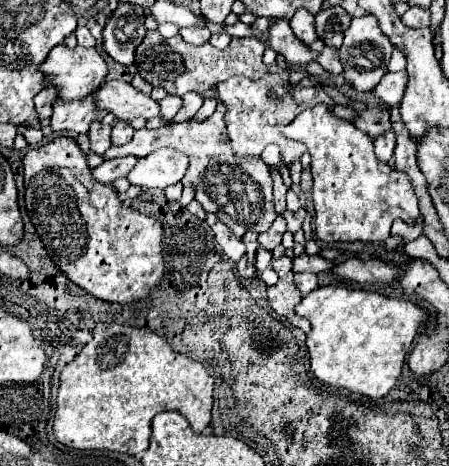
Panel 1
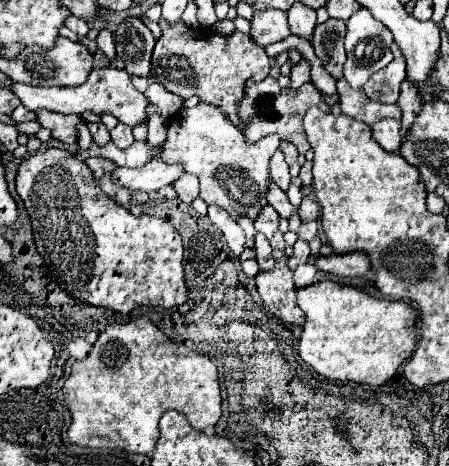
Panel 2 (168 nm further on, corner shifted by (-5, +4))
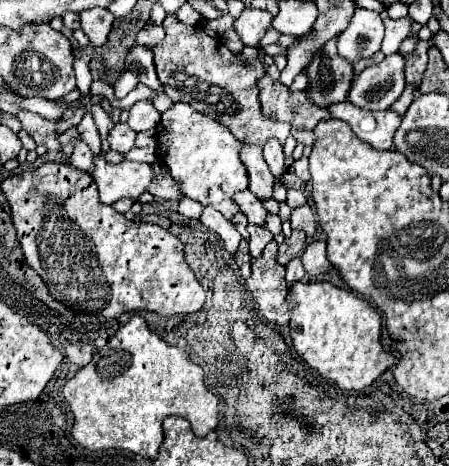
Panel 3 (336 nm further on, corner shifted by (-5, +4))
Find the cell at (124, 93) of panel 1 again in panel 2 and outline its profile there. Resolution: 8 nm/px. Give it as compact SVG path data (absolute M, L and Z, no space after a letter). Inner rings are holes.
M115 67L93 69L87 83L83 83L79 87L71 87L71 89L69 87L33 87L33 85L25 85L25 83L15 83L13 91L21 99L21 103L31 111L49 109L49 111L57 111L57 113L65 113L65 115L83 115L85 111L93 111L95 115L111 113L121 123L131 125L131 127L137 125L139 121L147 119L145 107L147 107L149 99L133 87L131 77L127 75L125 69L115 69Z

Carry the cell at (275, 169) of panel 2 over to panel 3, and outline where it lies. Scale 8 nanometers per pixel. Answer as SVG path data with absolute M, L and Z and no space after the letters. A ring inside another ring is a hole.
M273 137L273 139L267 139L267 143L263 145L263 157L271 169L271 173L275 177L281 177L283 175L283 163L285 163L285 155L283 155L283 147L281 143Z

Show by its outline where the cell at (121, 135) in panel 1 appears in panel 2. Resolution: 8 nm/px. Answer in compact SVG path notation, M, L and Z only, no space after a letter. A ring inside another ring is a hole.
M119 123L119 125L111 131L111 139L113 139L113 143L115 143L119 149L129 147L129 145L135 141L135 139L133 139L133 127Z

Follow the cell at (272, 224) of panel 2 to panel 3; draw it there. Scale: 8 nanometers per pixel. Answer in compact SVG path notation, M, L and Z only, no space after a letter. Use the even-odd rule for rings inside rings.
M249 189L235 193L235 203L239 205L239 209L241 209L243 215L249 219L251 225L265 225L267 211L265 211L265 207L261 205L261 201L259 201Z

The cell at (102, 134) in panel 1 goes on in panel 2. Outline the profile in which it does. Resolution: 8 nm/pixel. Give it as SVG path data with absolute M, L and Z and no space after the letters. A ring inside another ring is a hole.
M97 121L97 123L87 123L87 127L89 127L89 131L91 131L91 135L93 135L93 139L95 139L97 145L107 145L107 143L111 141L109 129L107 129L101 121Z

